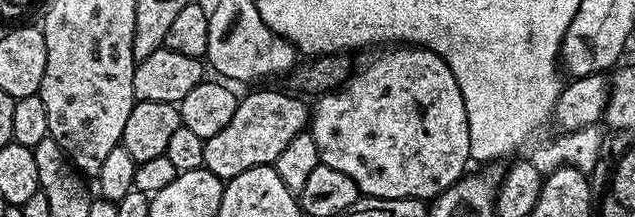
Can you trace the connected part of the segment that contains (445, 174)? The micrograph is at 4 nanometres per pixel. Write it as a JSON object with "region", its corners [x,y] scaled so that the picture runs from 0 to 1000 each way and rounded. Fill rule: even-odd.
{"region":[[[635,203],[627,221],[609,221],[605,249],[592,258],[586,286],[561,318],[553,355],[532,415],[504,433],[494,456],[493,502],[487,525],[487,608],[499,664],[504,751],[518,774],[531,774],[531,793],[543,793],[556,848],[562,848],[567,899],[580,912],[657,912],[682,922],[698,876],[706,876],[720,825],[728,820],[742,747],[742,613],[739,553],[732,535],[732,461],[726,442],[726,406],[720,406],[720,369],[713,332],[701,295],[693,249],[683,249],[671,221],[655,221],[647,203]]]}

